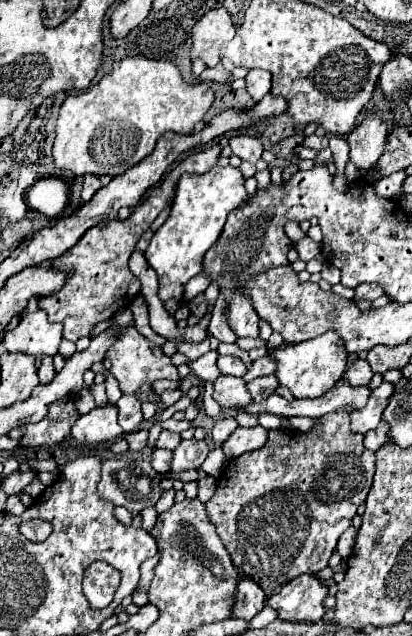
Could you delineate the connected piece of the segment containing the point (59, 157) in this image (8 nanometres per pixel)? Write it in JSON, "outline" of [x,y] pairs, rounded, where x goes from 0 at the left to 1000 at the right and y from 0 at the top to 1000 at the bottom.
{"outline":[[[303,90],[279,96],[269,115],[216,143],[167,149],[153,159],[133,203],[129,256],[182,275],[294,275],[352,250],[396,209],[468,209],[512,162],[507,134],[449,131],[420,99]]]}

